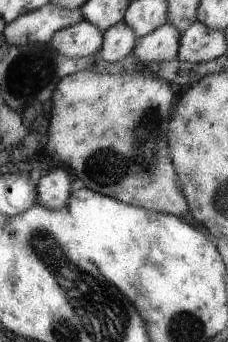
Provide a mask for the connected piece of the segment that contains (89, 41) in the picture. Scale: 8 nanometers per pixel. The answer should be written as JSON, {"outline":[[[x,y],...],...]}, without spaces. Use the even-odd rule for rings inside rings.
{"outline":[[[80,21],[68,29],[58,31],[49,41],[56,53],[74,57],[82,64],[85,57],[96,53],[103,45],[103,31],[96,24]]]}

